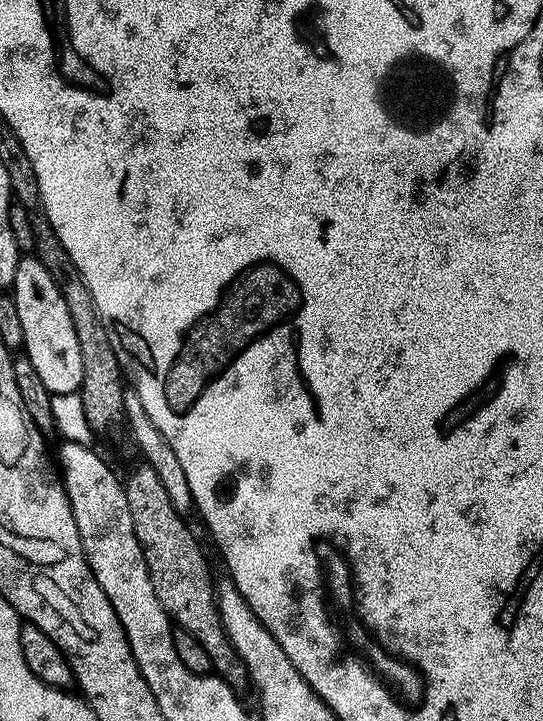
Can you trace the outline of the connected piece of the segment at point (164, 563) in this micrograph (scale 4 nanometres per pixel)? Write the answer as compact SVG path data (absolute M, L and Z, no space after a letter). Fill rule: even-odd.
M137 464L128 480L126 476L123 481L124 493L130 506L130 518L134 518L134 534L138 538L138 546L142 546L142 554L146 558L150 582L154 582L154 594L158 594L158 602L162 602L173 625L186 629L194 634L194 638L198 638L198 642L202 642L202 650L210 654L215 675L234 689L247 689L248 672L222 626L216 605L216 584L208 569L208 560L195 534L188 529L184 521L187 519L178 510L174 510L174 502L170 502L158 474L154 474L149 464Z

